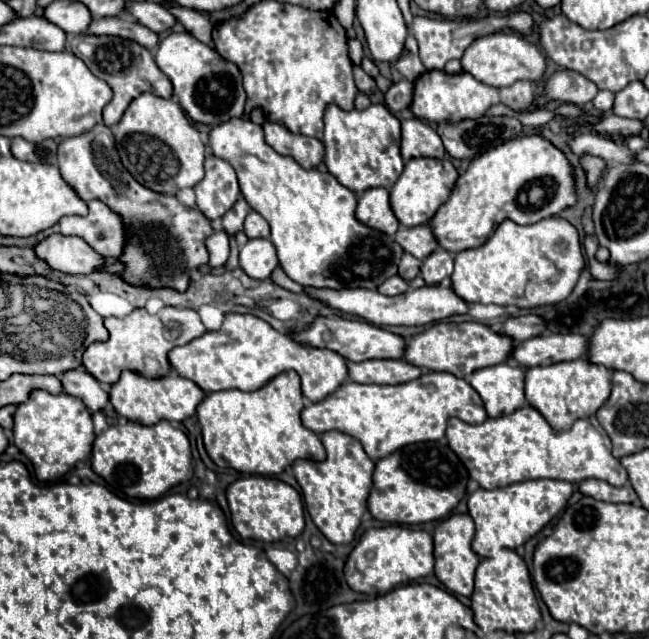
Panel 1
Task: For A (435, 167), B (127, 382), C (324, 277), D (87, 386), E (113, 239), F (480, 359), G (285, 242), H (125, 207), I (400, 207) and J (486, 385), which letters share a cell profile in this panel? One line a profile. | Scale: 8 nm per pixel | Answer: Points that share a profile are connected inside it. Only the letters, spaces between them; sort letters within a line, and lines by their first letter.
A I
B
C G
D
E
F
H
J

